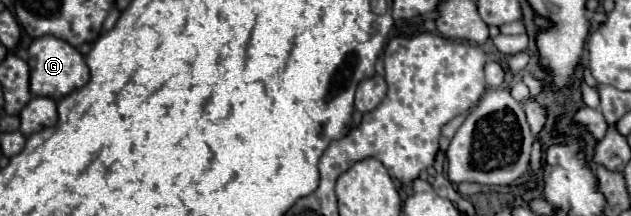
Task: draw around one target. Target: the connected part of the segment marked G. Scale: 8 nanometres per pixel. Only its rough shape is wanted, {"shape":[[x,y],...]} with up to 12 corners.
{"shape":[[56,36],[28,48],[30,92],[62,100],[90,80],[82,54]]}

